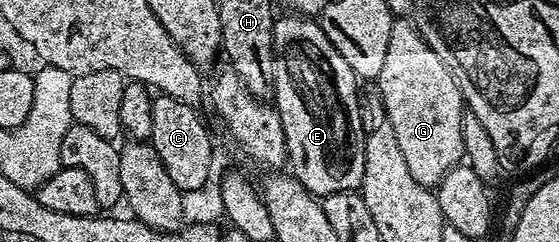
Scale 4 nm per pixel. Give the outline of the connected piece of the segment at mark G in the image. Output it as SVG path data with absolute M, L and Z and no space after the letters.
M395 17L392 24L392 36L388 40L388 52L384 55L384 68L380 68L376 79L378 94L382 97L382 106L386 109L385 121L392 124L392 132L396 132L396 141L400 144L400 152L404 152L404 161L412 171L412 176L420 184L431 188L437 187L452 167L463 161L464 140L462 139L462 115L464 103L462 93L444 60L432 52L418 30L407 18Z

